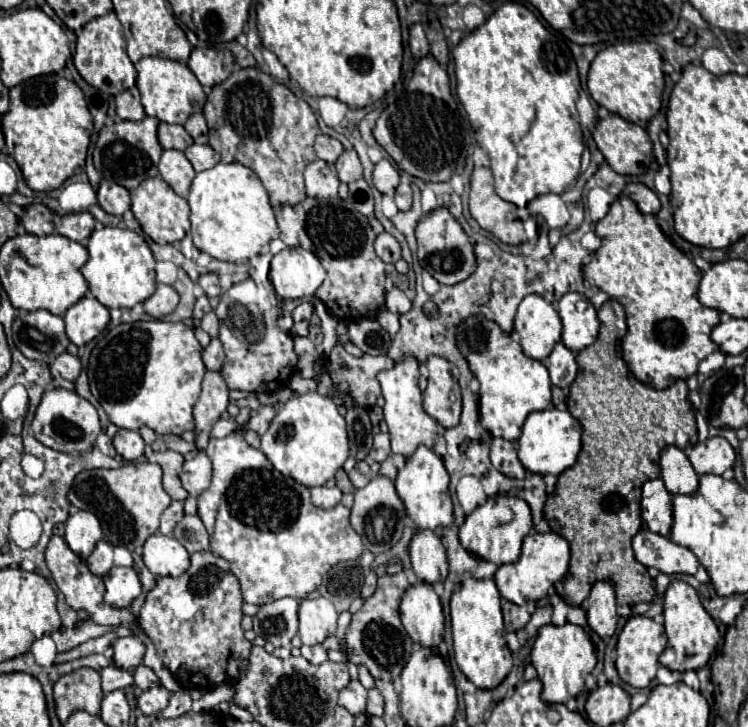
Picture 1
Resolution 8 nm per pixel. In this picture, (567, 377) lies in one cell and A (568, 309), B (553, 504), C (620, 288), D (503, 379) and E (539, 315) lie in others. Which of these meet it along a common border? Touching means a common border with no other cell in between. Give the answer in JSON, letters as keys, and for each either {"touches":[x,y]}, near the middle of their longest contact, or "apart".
{"A":{"touches":[567,348]},"B":{"touches":[577,371]},"C":"apart","D":{"touches":[548,373]},"E":{"touches":[551,350]}}

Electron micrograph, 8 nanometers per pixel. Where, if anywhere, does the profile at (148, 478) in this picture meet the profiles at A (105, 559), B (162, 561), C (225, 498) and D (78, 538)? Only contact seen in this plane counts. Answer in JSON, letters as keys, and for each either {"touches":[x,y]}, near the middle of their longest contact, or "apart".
{"A":{"touches":[108,542]},"B":{"touches":[147,538]},"C":"apart","D":{"touches":[96,518]}}

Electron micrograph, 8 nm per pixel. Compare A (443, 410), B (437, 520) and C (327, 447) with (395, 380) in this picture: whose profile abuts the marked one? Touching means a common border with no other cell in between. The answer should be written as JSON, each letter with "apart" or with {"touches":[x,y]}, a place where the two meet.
{"A":{"touches":[427,412]},"B":{"touches":[418,447]},"C":"apart"}

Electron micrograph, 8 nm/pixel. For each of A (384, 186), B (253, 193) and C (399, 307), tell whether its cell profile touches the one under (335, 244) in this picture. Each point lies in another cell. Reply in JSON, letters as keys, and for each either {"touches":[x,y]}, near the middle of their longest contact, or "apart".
{"A":"apart","B":{"touches":[278,229]},"C":{"touches":[391,290]}}

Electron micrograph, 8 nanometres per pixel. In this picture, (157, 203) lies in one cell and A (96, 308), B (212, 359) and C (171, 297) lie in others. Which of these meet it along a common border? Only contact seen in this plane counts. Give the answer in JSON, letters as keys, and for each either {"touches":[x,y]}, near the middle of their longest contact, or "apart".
{"A":"apart","B":"apart","C":"apart"}

